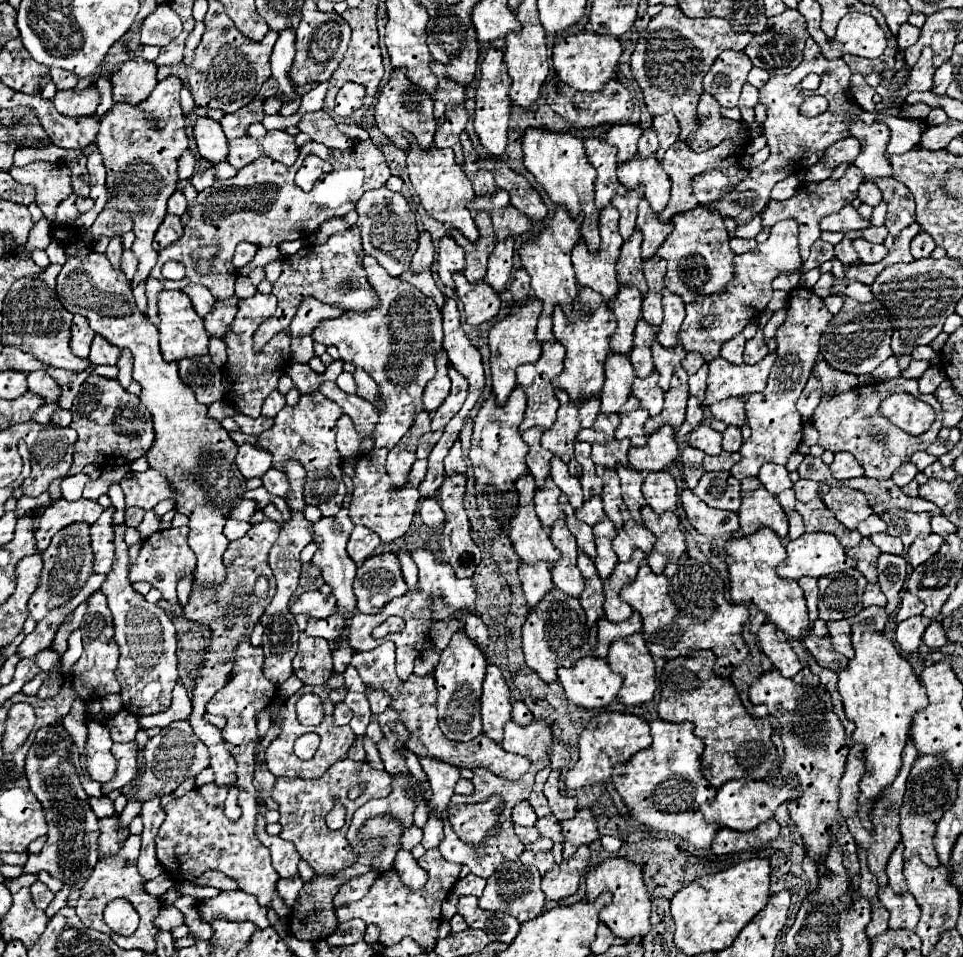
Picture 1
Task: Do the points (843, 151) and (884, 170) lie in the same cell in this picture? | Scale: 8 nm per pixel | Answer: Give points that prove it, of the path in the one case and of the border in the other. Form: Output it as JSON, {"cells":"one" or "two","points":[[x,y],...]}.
{"cells":"two","points":[[850,136],[858,139],[861,144],[861,152],[857,155],[854,163]]}

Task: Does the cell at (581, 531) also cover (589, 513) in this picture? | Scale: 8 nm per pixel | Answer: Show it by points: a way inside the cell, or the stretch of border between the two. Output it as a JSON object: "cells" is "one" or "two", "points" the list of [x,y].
{"cells":"two","points":[[573,511],[575,517],[579,519],[580,522],[587,523],[588,526],[591,526],[593,528]]}

